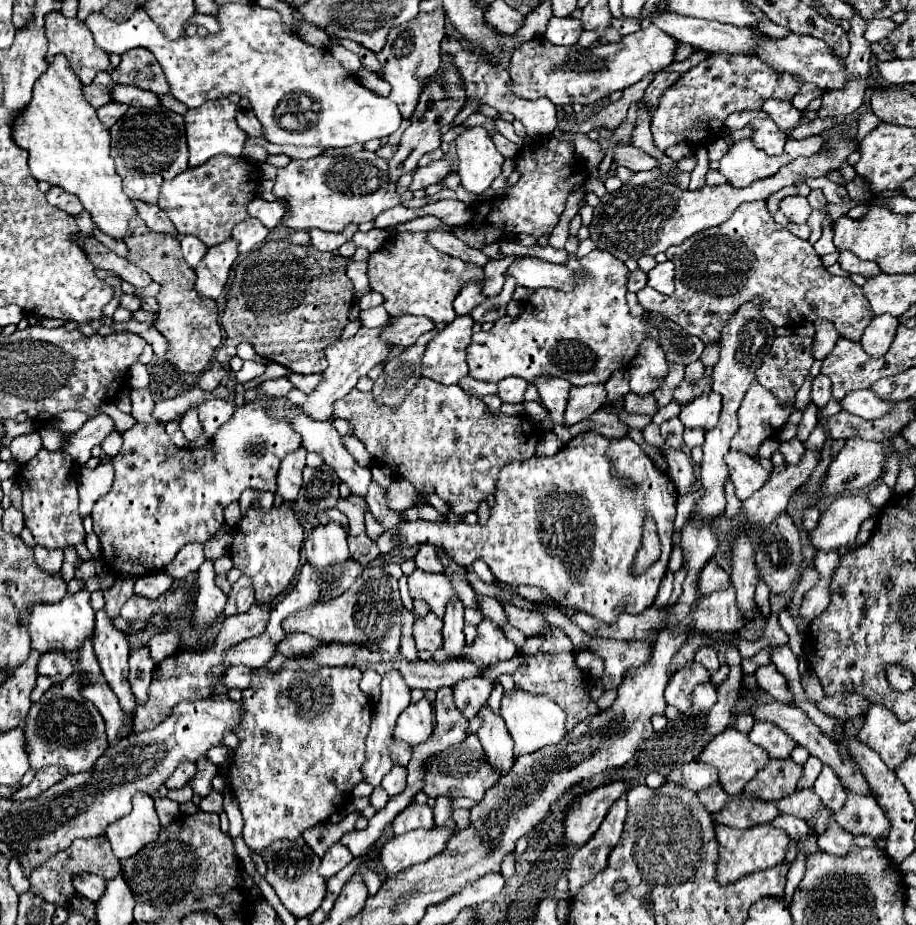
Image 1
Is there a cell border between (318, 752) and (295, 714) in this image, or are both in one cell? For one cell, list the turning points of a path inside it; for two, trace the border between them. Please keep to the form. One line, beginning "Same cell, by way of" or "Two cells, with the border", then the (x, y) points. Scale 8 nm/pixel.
Same cell, by way of (318, 751)

